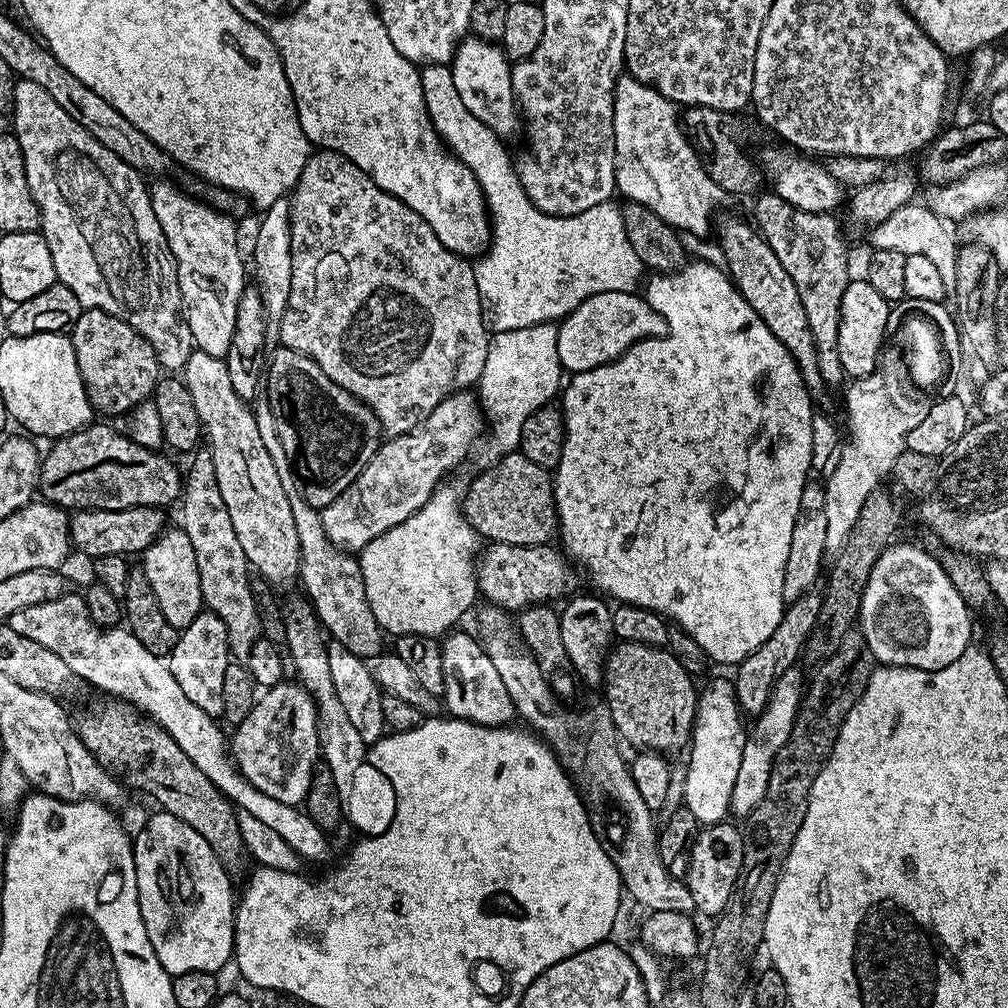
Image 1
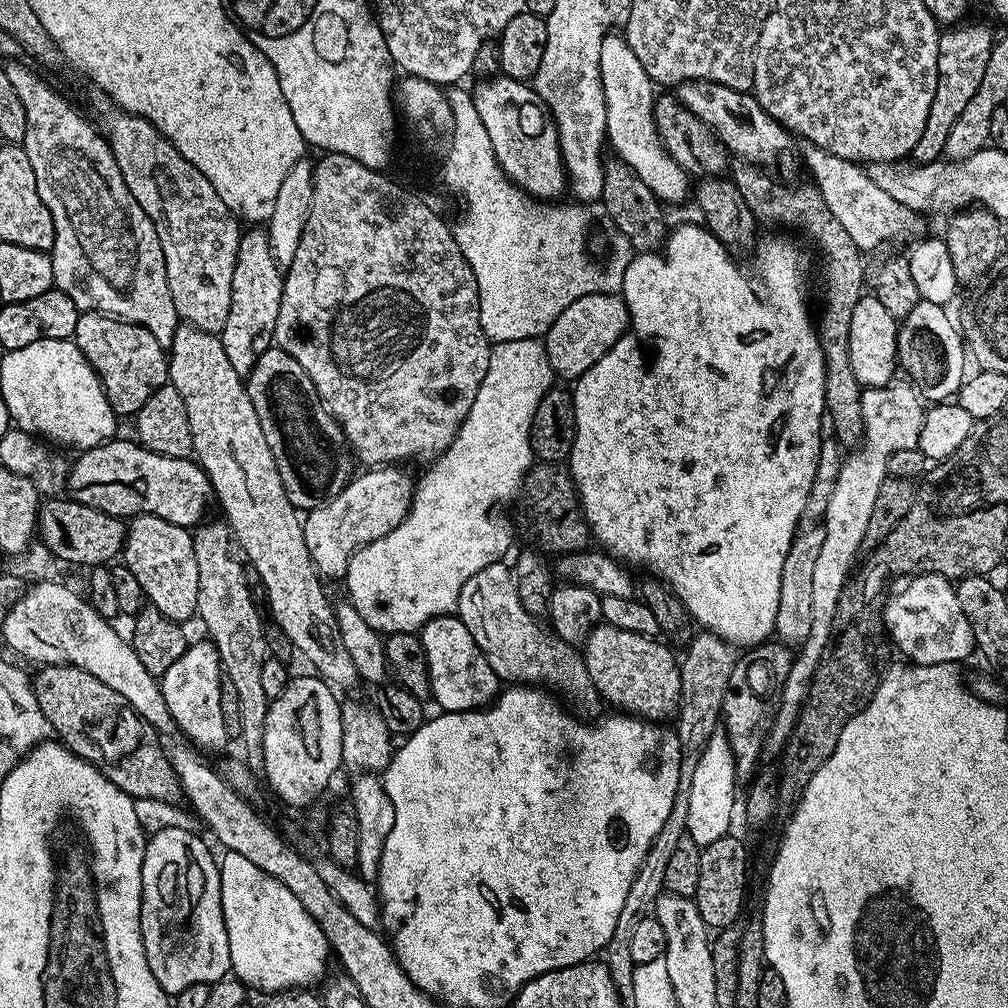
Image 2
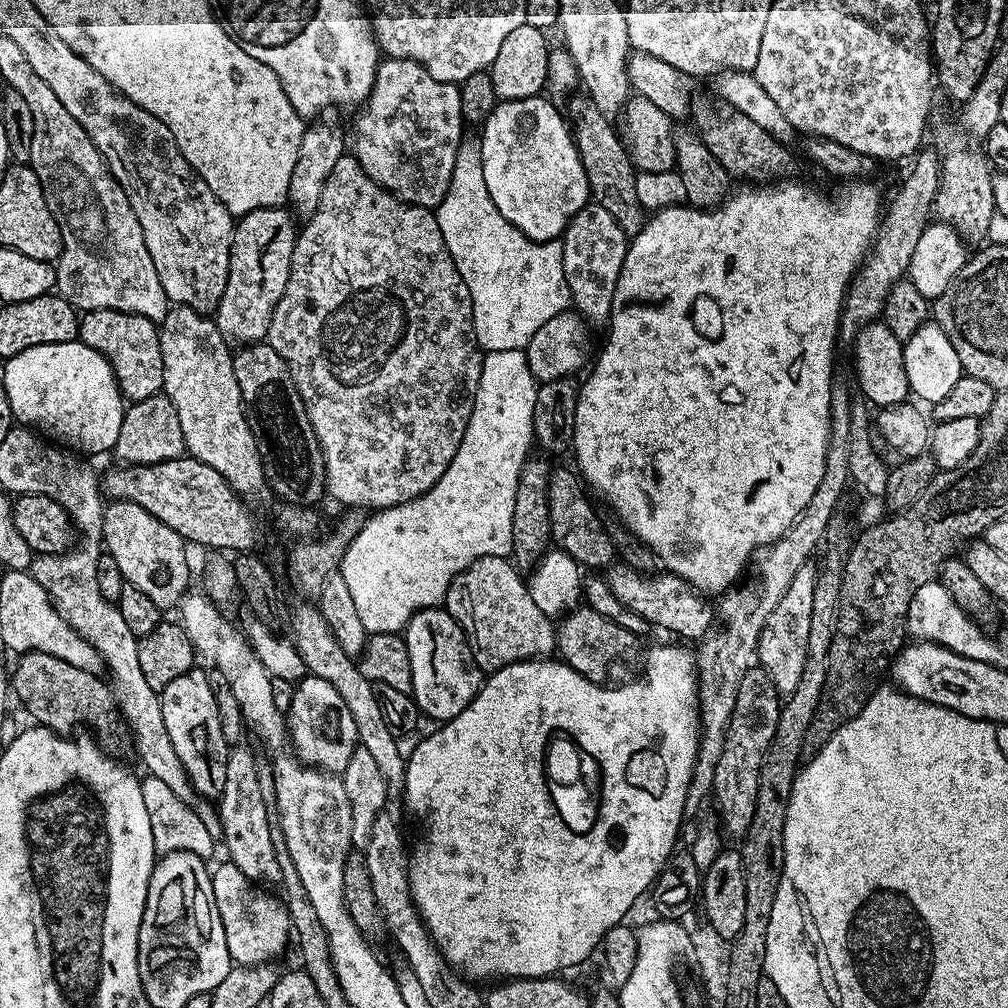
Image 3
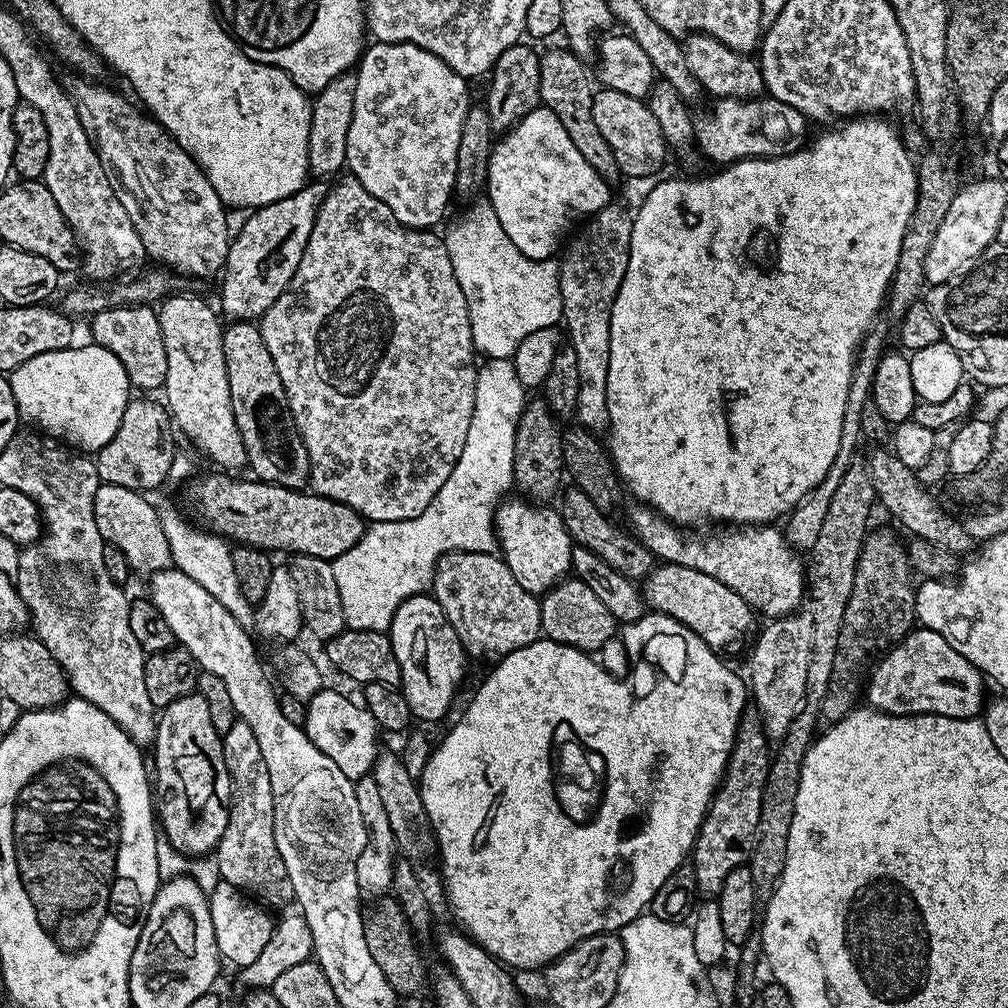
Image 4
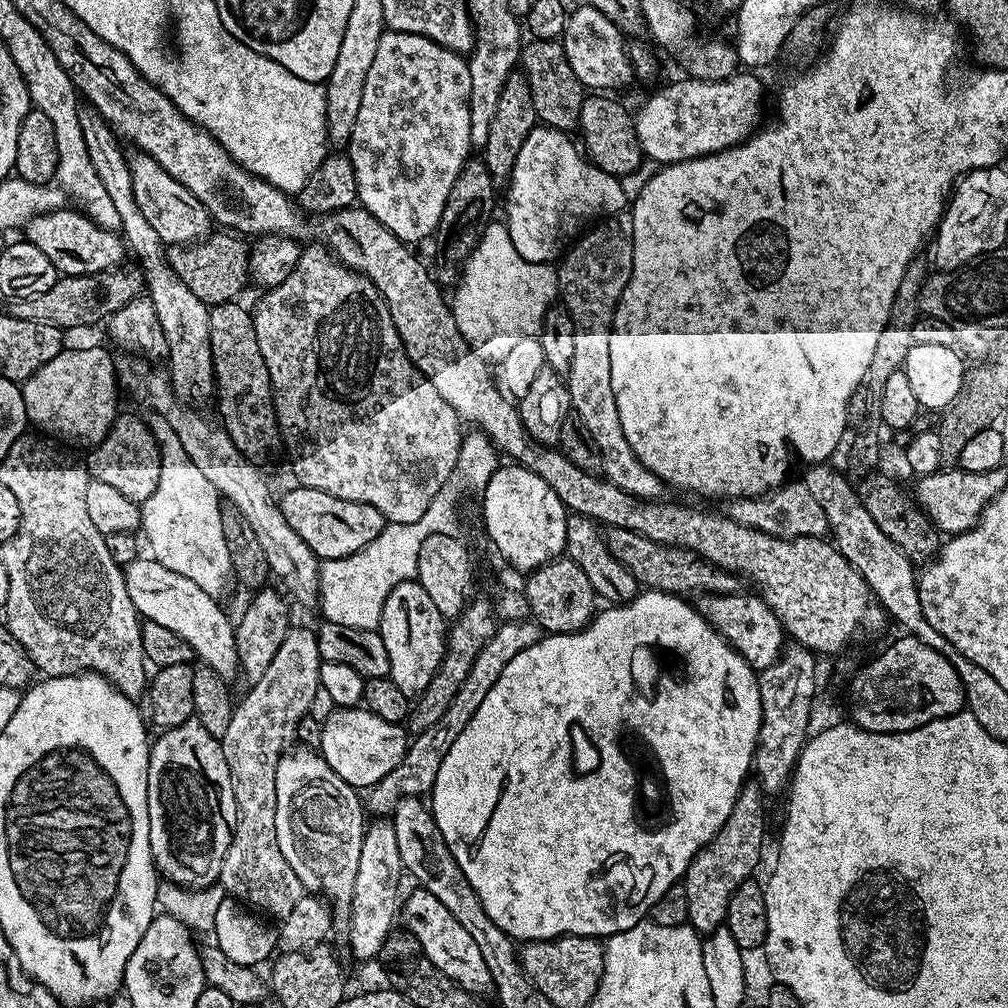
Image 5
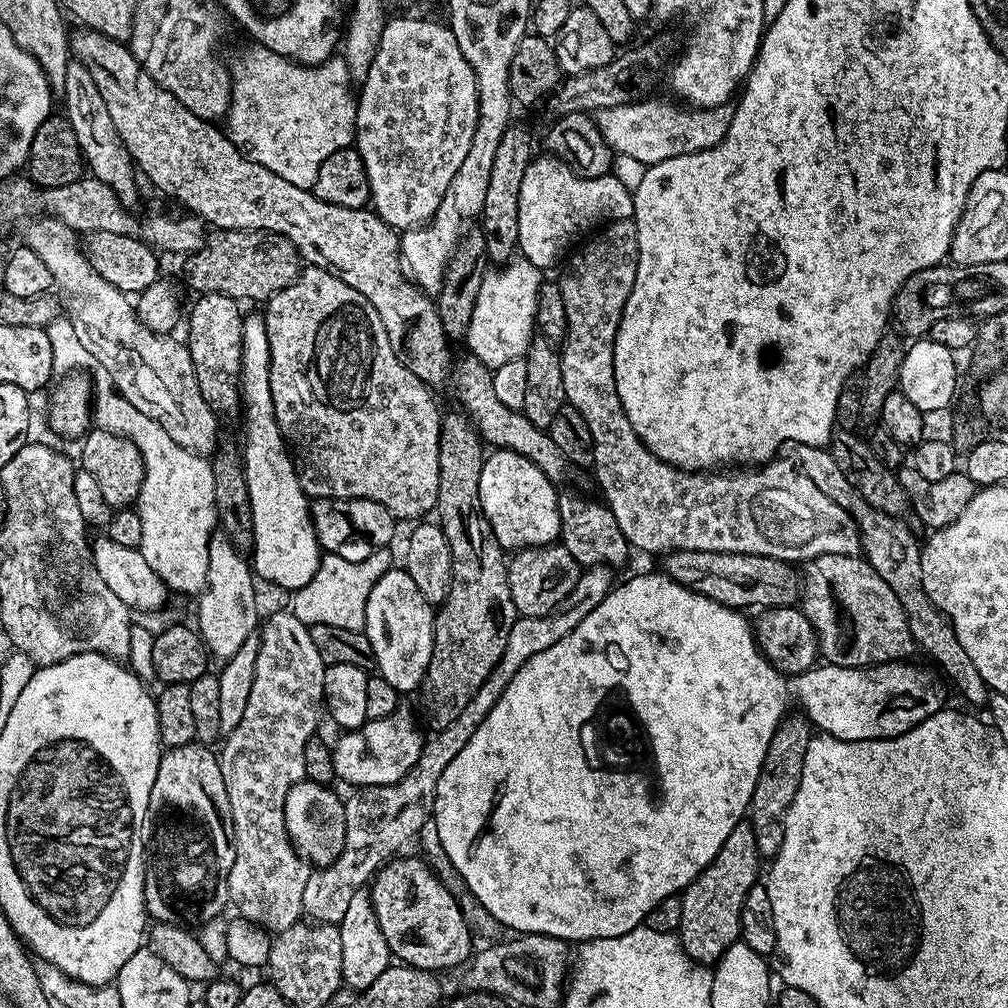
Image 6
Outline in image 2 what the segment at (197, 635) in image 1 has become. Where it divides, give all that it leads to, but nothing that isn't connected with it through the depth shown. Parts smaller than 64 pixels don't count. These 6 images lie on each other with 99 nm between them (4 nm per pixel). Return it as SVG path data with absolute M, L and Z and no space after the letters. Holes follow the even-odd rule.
M201 638L197 644L196 641L189 643L182 658L178 658L178 662L174 662L174 666L170 666L170 670L159 677L162 698L170 710L173 725L177 729L181 728L193 740L191 743L197 749L205 748L208 752L222 751L230 740L222 718L221 679L220 655L207 638Z

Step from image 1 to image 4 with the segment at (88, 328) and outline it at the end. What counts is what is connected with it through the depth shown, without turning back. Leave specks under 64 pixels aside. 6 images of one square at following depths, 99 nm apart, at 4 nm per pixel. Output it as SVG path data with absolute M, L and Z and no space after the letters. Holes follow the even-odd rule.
M131 306L102 310L91 317L92 336L91 339L95 343L101 344L106 350L110 350L110 354L114 354L114 358L118 358L118 362L122 362L122 366L126 369L128 381L132 384L133 389L139 390L141 393L152 394L152 391L163 389L166 382L166 370L168 363L166 362L166 346L164 345L164 335L160 329L160 318L157 309L152 306Z

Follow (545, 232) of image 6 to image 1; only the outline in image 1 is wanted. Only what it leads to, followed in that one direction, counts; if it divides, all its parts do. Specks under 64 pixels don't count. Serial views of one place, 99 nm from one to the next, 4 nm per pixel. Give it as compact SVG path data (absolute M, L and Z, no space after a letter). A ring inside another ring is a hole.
M469 34L460 41L450 67L458 95L466 105L466 110L470 110L478 122L486 122L486 126L490 126L490 130L494 130L494 134L501 138L509 138L519 128L521 131L522 117L512 92L512 64L499 43L479 40Z

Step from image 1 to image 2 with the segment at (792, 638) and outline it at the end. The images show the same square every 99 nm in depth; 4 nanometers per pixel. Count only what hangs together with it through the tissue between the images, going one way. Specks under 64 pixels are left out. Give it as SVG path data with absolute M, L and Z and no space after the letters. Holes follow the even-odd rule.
M765 642L755 648L747 649L737 659L734 674L730 674L726 690L722 729L728 735L736 779L740 782L751 781L758 772L756 763L761 762L764 755L764 743L767 742L768 732L778 714L783 684L793 662L794 652L791 647L780 642L772 643Z

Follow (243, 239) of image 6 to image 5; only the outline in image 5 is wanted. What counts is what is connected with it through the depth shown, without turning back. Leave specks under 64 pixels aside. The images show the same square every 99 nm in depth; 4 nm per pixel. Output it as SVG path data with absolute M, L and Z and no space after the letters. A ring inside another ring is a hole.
M209 234L195 244L183 244L171 249L170 263L172 270L178 278L186 284L187 289L197 295L198 300L209 308L219 304L235 301L236 296L246 284L248 270L249 245L239 235L224 234L216 236ZM241 240L241 241L240 241Z

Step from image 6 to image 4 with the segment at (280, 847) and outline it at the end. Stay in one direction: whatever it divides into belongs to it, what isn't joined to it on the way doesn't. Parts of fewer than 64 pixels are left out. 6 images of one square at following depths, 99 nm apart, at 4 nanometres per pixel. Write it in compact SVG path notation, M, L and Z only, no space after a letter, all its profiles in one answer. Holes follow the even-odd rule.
M243 722L230 726L222 739L226 770L232 779L232 809L226 830L214 849L221 881L232 884L269 909L284 908L293 903L294 897L286 866L274 842L274 794L270 790L270 770L266 770L266 758L262 758L254 730Z

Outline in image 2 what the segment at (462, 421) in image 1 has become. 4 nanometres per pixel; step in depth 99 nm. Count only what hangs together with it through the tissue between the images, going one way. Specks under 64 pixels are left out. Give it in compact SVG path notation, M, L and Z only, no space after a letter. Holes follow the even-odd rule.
M372 466L364 473L353 475L348 485L334 498L330 498L322 506L311 509L303 517L304 537L306 538L306 550L310 550L310 558L314 562L317 572L321 577L329 581L347 577L348 563L352 561L352 555L362 546L390 534L394 526L398 526L408 513L408 507L412 505L412 493L414 480L404 476L403 467L400 466Z

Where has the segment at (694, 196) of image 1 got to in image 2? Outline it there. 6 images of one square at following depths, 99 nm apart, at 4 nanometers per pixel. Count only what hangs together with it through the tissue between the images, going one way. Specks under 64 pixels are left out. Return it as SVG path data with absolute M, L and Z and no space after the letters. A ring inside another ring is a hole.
M609 34L605 36L602 42L602 54L600 55L600 73L602 74L602 90L606 100L606 130L608 131L606 140L612 148L615 155L630 170L638 176L656 195L656 199L665 205L676 204L679 200L689 199L690 184L688 188L689 173L684 171L682 166L678 166L678 162L674 162L674 158L670 158L668 153L660 145L660 136L656 133L656 123L654 122L654 81L646 74L646 70L642 66L642 62L638 62L638 54L634 54L634 50L630 50L627 39L623 35L615 36Z

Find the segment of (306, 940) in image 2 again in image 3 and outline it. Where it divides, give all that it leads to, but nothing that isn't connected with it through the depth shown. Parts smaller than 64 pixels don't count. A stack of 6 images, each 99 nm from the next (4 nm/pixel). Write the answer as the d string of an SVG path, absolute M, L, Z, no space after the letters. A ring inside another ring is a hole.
M223 862L217 868L211 869L212 889L214 890L214 902L218 906L218 914L222 918L222 930L226 930L226 946L230 950L233 961L240 966L251 966L253 964L266 964L275 961L276 955L283 950L290 939L290 925L288 911L279 899L267 896L263 887L257 886L253 881L238 870L231 862Z

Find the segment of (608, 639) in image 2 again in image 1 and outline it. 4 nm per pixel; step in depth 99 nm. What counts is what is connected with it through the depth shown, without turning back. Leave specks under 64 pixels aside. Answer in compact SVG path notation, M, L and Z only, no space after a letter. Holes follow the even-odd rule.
M620 642L609 651L604 662L604 678L602 689L604 688L603 699L606 701L610 714L614 718L614 726L616 727L616 734L620 737L625 745L633 744L636 750L647 750L657 754L669 754L668 752L682 753L689 747L692 731L696 725L696 710L698 688L692 685L694 680L693 673L682 670L682 662L678 662L678 658L674 658L672 653L668 651L667 647L655 648L654 646L642 646L638 642Z

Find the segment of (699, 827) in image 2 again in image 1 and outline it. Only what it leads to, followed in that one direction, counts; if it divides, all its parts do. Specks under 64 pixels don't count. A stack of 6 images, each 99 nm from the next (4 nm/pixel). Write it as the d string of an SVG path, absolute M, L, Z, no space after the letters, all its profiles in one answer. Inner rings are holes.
M728 677L714 679L705 689L702 688L697 697L696 725L692 731L692 738L688 748L688 764L685 765L686 782L684 783L683 805L692 812L694 818L707 826L721 823L729 815L732 790L738 777L742 753L748 733L744 726L744 714L737 702L735 683Z

